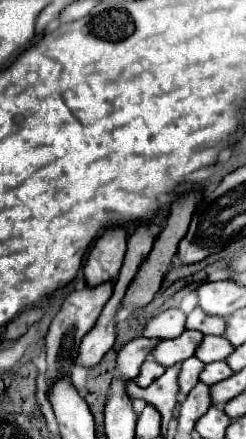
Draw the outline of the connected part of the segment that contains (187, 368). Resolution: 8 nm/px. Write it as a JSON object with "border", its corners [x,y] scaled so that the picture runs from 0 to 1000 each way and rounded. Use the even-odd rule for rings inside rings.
{"border":[[[776,813],[776,818],[744,822],[736,859],[728,859],[728,882],[736,882],[736,895],[744,895],[744,900],[760,900],[760,895],[801,877],[825,836],[833,836],[833,827],[809,822],[801,813]]]}

